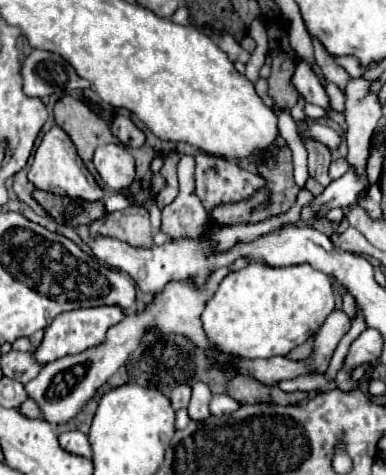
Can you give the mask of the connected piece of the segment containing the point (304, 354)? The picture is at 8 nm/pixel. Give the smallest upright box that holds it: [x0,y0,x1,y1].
[287,334,315,360]

